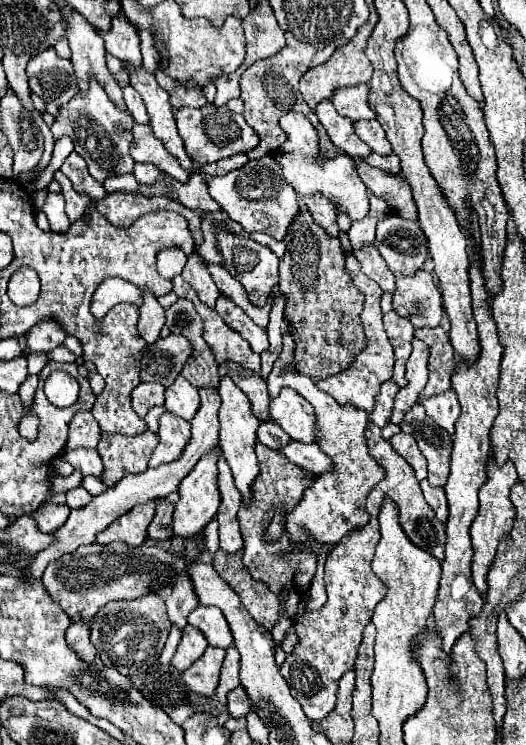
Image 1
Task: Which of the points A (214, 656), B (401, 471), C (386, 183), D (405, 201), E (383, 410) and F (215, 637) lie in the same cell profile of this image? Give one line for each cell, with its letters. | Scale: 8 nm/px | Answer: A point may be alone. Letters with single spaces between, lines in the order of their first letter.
A
B
C D
E
F

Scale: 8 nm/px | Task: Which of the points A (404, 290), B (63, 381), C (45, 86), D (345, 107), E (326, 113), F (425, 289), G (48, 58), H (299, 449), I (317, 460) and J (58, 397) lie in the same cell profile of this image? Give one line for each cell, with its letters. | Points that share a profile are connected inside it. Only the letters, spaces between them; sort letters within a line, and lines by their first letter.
A F
B J
C G
D
E
H I

